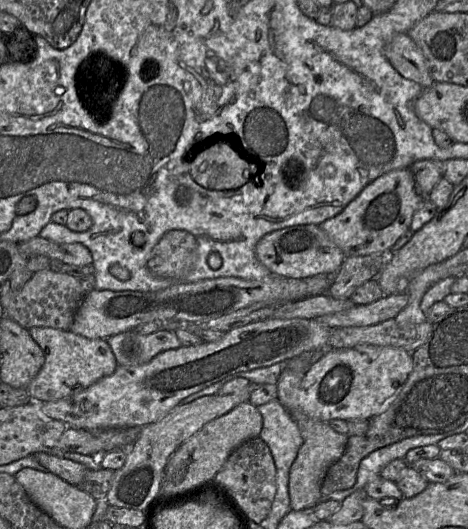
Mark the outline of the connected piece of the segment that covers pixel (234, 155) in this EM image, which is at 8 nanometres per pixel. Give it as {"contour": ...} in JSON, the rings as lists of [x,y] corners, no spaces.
{"contour":[[[216,143],[189,165],[192,179],[209,190],[234,190],[253,178],[251,167],[234,147]]]}

